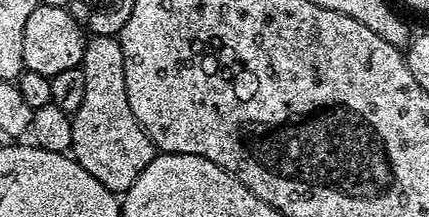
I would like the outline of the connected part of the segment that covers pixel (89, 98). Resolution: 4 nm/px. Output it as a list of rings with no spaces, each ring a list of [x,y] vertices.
[[[90,36],[85,42],[83,59],[80,66],[83,71],[83,103],[79,111],[71,114],[71,156],[103,187],[121,195],[135,183],[135,179],[151,163],[155,155],[153,140],[145,134],[143,127],[127,103],[127,83],[123,67],[123,49],[117,37]]]

